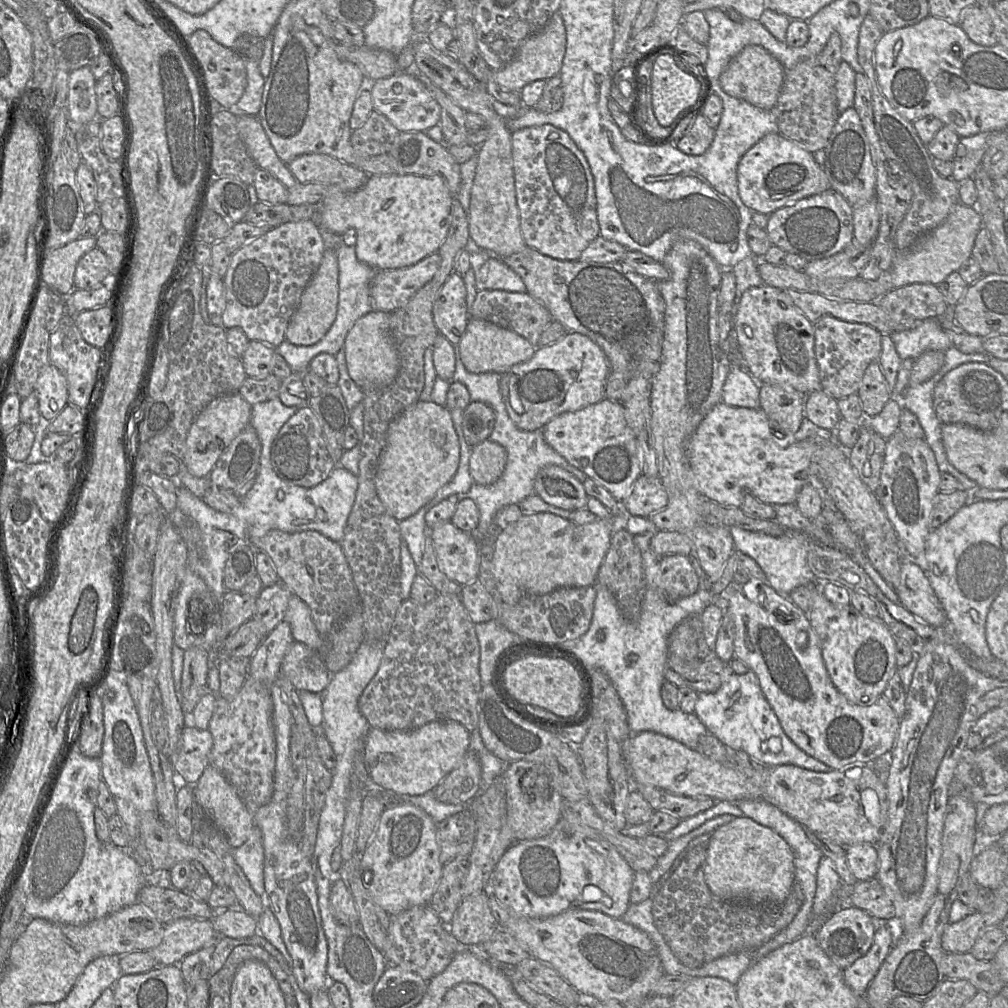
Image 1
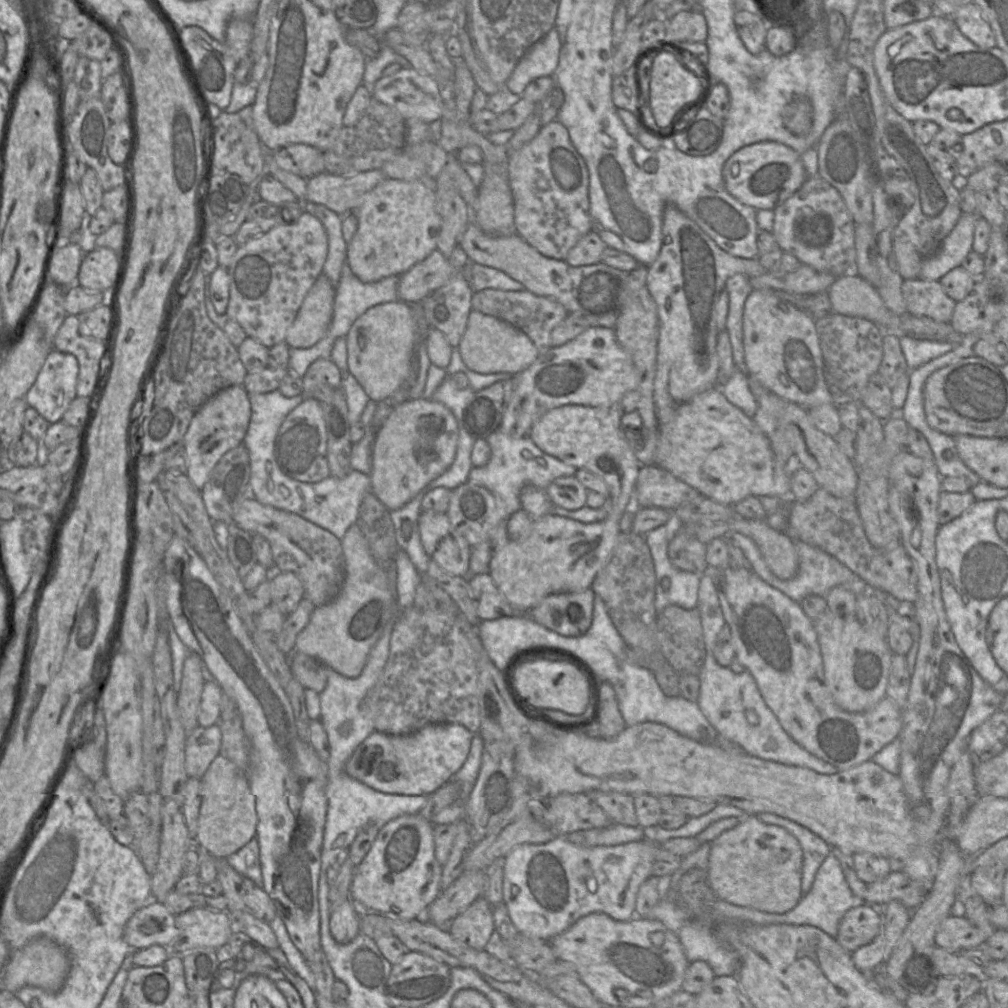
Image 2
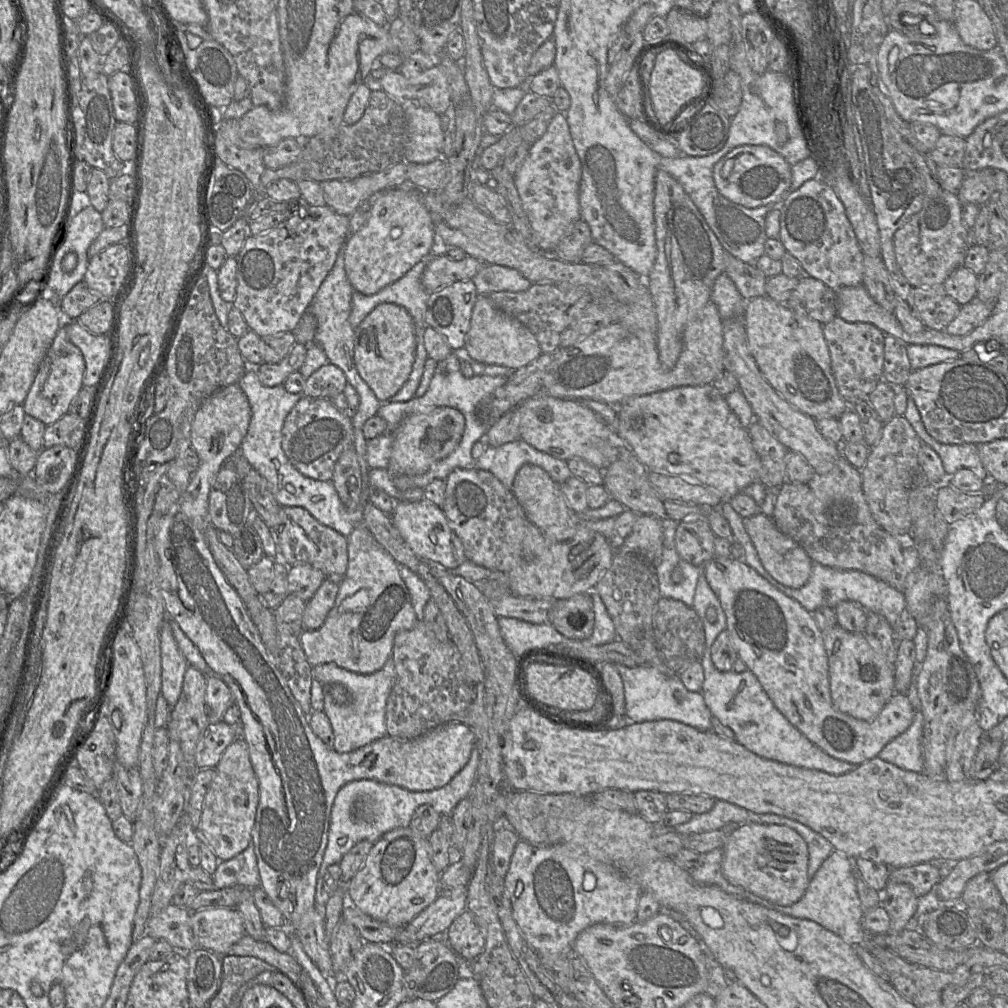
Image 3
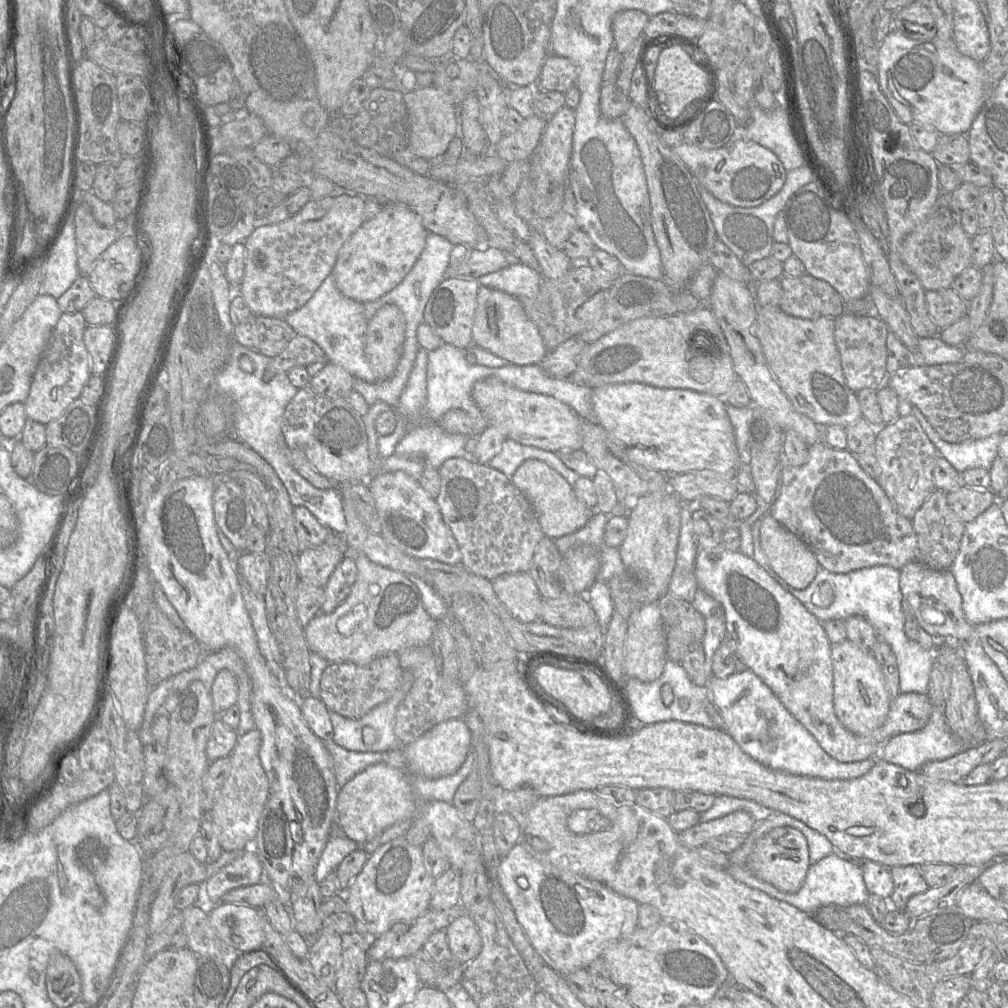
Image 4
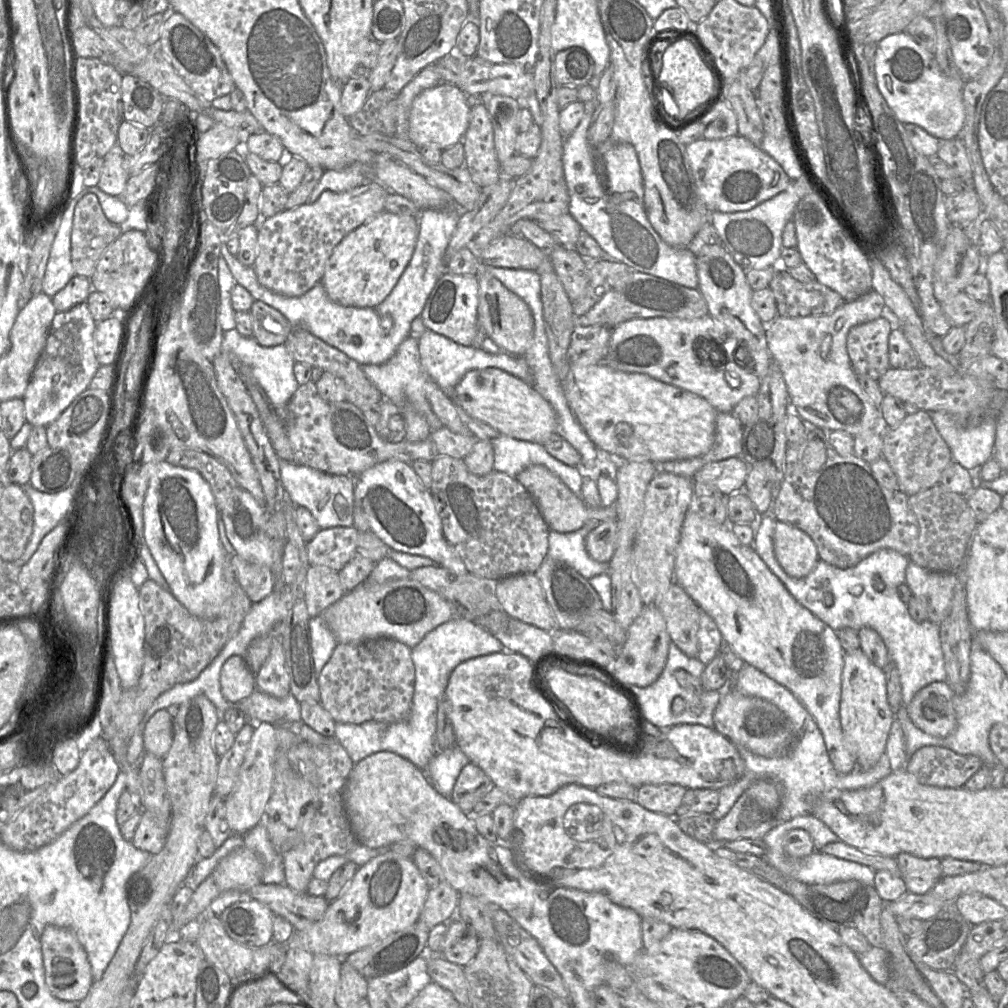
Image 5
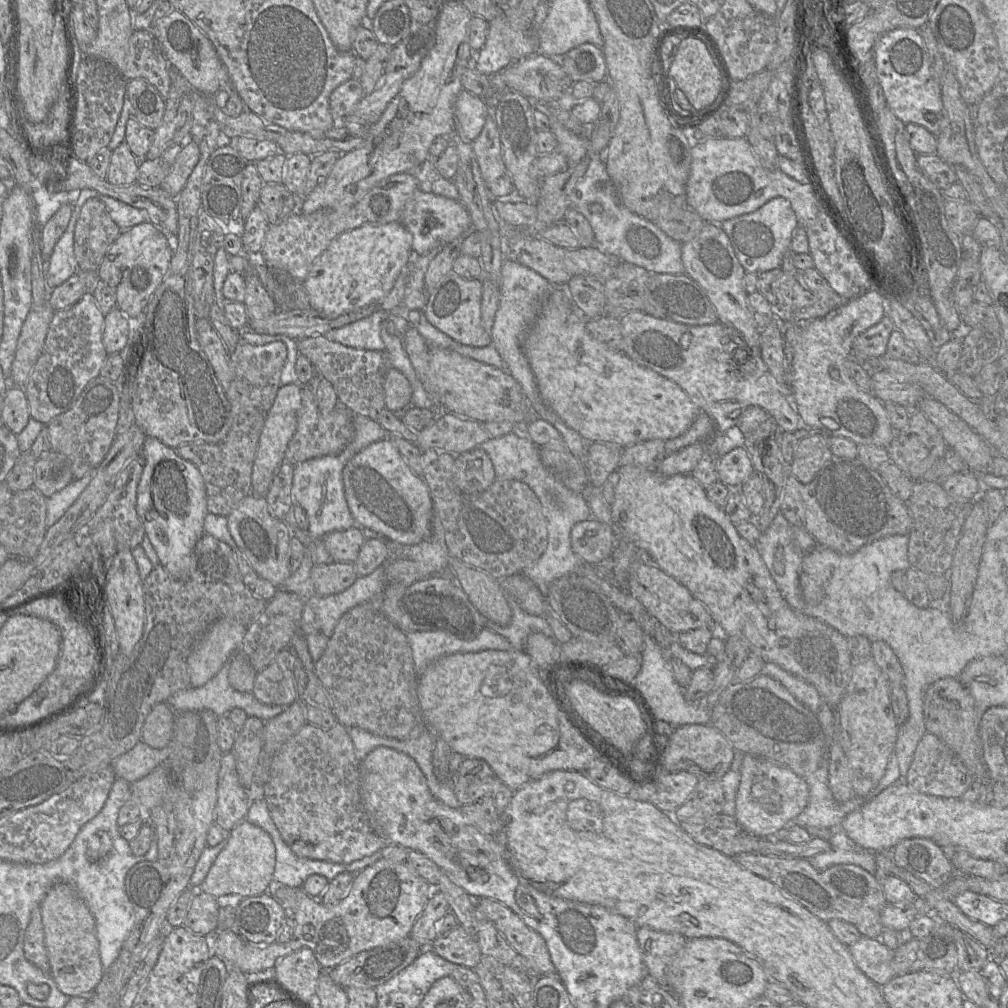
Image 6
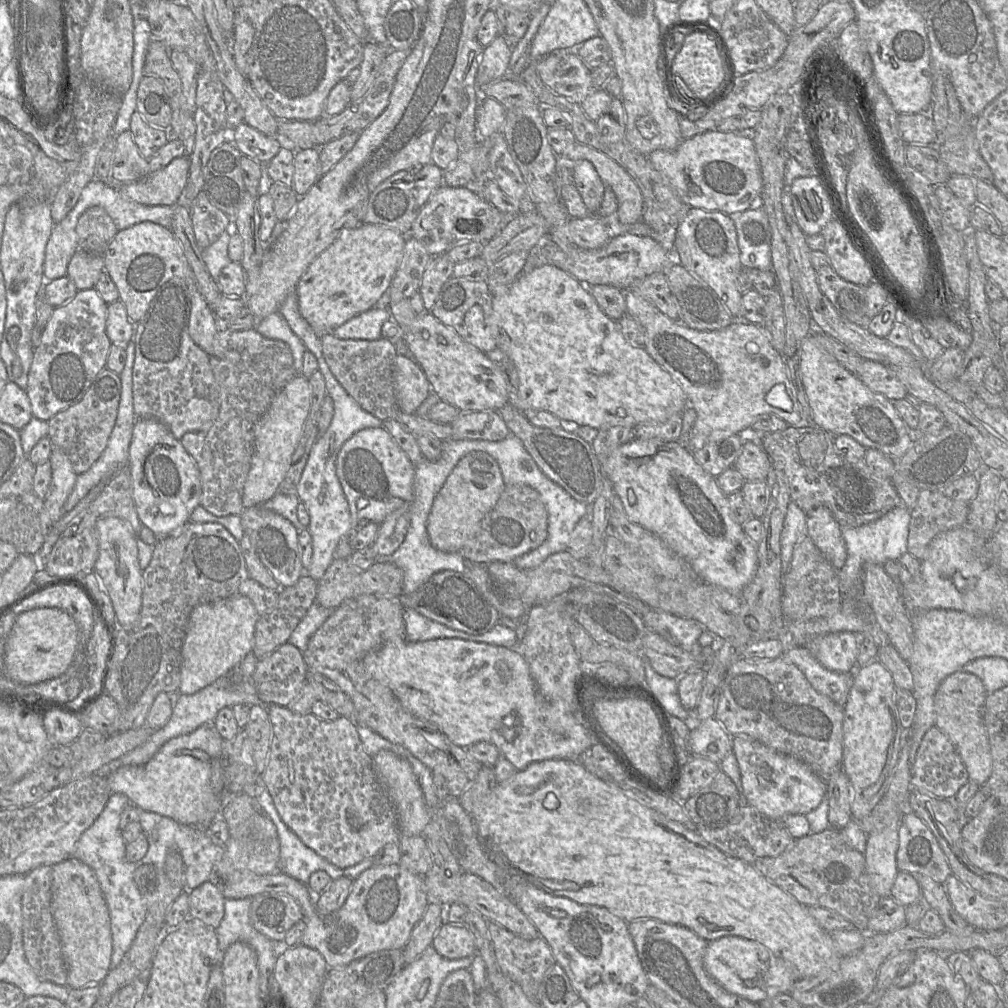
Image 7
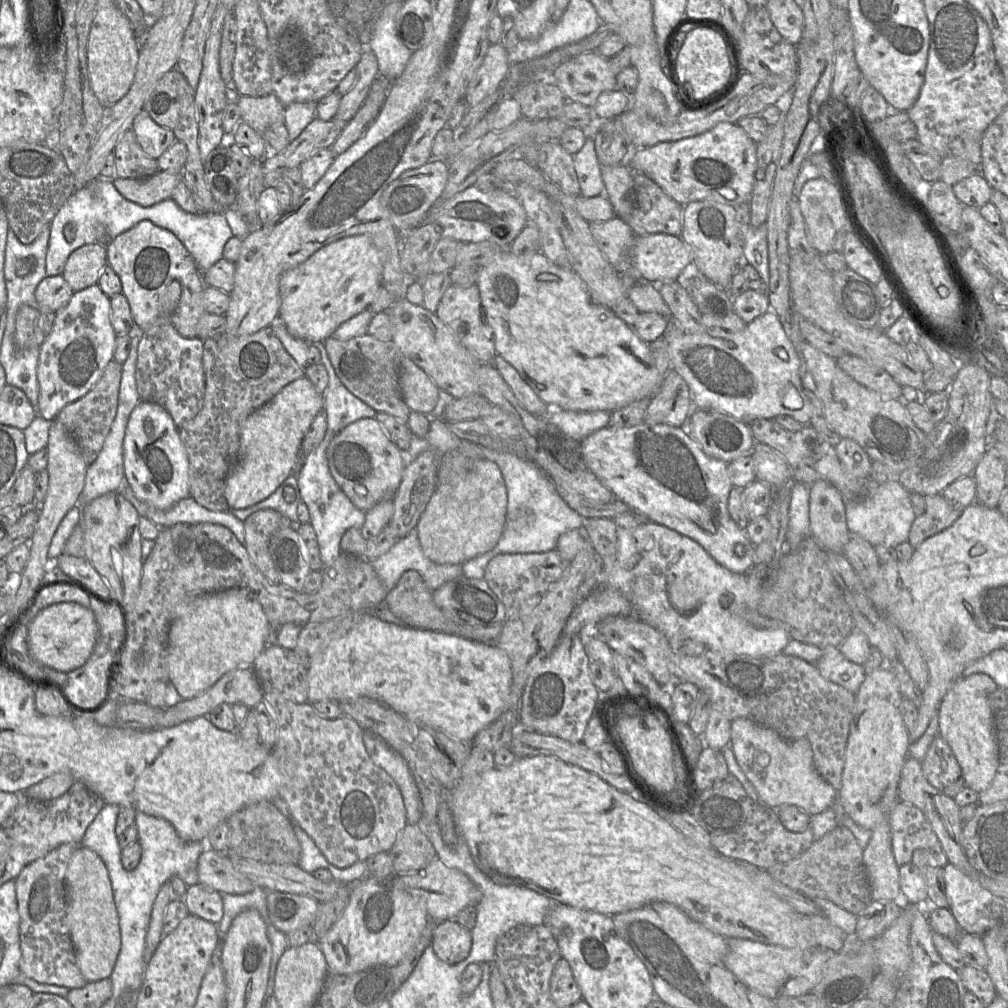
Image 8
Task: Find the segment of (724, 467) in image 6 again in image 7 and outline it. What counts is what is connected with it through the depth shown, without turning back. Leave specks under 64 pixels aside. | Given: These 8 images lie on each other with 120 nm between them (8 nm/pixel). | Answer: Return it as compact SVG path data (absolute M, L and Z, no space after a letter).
M756 439L743 443L742 451L733 467L742 475L745 482L764 481L772 462Z

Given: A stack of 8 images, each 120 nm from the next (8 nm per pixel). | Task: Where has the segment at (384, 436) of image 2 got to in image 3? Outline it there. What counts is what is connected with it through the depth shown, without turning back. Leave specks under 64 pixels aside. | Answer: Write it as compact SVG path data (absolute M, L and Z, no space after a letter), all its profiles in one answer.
M439 407L427 414L407 416L396 429L387 470L392 477L416 476L451 454L465 429L465 417L453 407Z

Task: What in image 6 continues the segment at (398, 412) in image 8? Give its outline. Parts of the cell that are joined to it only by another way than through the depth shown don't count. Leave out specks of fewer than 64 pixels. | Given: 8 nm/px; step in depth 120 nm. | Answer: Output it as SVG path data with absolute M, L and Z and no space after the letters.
M324 335L297 341L300 355L305 356L322 378L334 387L339 404L377 422L379 413L385 407L384 379L389 363L385 351L371 351L344 346L328 340Z

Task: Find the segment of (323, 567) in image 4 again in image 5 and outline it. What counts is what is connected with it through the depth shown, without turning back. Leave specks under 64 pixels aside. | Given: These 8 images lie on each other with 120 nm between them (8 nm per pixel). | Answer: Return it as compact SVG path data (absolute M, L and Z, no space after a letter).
M353 525L320 529L306 543L309 564L341 570L357 552L358 532Z

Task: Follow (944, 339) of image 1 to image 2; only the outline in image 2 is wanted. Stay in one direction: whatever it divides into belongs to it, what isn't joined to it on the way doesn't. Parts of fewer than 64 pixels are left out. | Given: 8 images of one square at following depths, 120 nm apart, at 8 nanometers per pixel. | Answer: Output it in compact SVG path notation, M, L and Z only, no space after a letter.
M902 335L899 341L910 371L951 351L956 345L948 341L918 338L913 335Z

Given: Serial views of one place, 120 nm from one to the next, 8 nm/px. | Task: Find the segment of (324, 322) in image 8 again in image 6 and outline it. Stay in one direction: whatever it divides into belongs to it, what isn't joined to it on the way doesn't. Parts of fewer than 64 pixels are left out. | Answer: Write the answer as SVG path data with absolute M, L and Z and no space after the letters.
M400 221L365 224L340 234L314 261L307 278L302 283L308 297L309 307L327 318L336 318L342 314L381 302L392 290L403 268L412 260L414 256L412 241L411 233Z

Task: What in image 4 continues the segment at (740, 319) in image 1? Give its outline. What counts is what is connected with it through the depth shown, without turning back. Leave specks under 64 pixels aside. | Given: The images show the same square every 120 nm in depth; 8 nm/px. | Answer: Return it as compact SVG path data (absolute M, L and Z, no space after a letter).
M779 307L758 308L753 332L759 340L770 371L795 411L807 416L819 427L840 425L846 428L862 417L862 411L857 393L845 381L834 339L835 320L825 316L814 320L796 318Z

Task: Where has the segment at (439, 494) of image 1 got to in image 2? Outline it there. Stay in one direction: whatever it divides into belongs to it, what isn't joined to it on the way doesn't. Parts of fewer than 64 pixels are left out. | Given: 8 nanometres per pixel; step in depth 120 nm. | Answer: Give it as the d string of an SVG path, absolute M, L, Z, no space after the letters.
M464 424L460 428L458 425L458 430L455 459L452 465L441 476L432 480L426 486L426 494L437 487L445 487L453 490L468 481L469 473L473 467L471 453L476 440L468 434Z

